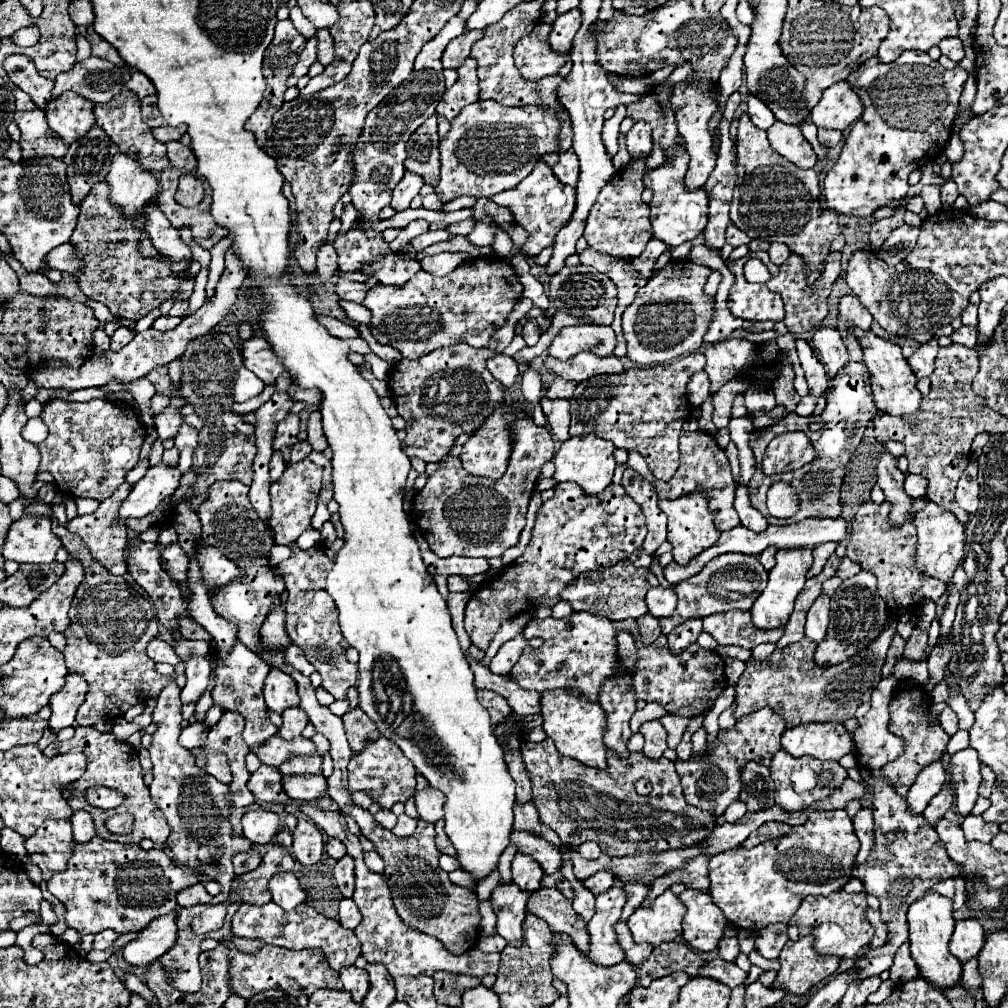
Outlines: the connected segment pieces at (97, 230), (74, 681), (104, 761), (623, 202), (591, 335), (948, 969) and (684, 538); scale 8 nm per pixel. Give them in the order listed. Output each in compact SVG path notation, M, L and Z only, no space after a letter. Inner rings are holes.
M102 181L96 183L90 195L80 203L80 217L70 237L70 243L74 243L74 247L84 259L84 269L76 273L84 295L104 303L112 315L134 321L156 309L162 301L170 299L178 287L180 287L178 299L188 299L194 289L194 281L174 283L178 275L174 275L166 263L144 259L138 253L136 243L142 237L142 229L144 229L142 211L136 215L134 221L126 221L120 209L116 209L108 201L108 185Z
M70 673L66 677L66 685L58 693L52 695L52 699L50 699L50 709L52 709L50 729L54 733L58 733L64 727L74 725L76 711L78 711L80 703L84 701L86 691L88 691L88 685L82 679L82 675Z
M76 727L76 733L74 733L74 737L70 741L64 741L64 743L58 743L58 745L54 745L54 743L48 745L44 749L44 755L56 755L56 751L58 753L68 753L74 747L82 747L84 749L84 755L88 759L88 765L86 765L84 777L80 777L80 781L76 781L72 785L64 785L62 793L64 793L64 799L68 801L68 805L74 811L76 809L86 809L94 817L96 835L98 837L104 837L108 841L120 841L120 843L138 843L144 837L146 839L152 839L156 845L166 843L166 839L170 835L170 827L164 821L164 815L156 809L156 805L150 799L148 787L146 787L146 783L142 779L138 751L132 745L124 745L124 743L116 741L116 737L112 733L100 733L94 727ZM96 785L104 785L104 787L110 787L110 789L122 793L124 795L124 803L120 807L116 807L116 809L98 809L98 807L90 805L86 801L86 791L90 787L96 787ZM116 813L132 813L134 815L132 833L128 833L128 835L114 835L114 833L108 833L108 829L104 829L104 821L108 817L114 817Z
M632 159L624 169L612 177L612 181L600 191L596 205L590 211L584 237L588 245L600 253L608 253L612 257L638 257L648 241L652 239L650 227L650 207L642 201L642 175L648 171L642 159Z
M576 325L564 327L550 345L550 355L564 361L580 351L592 351L600 357L612 355L616 347L616 337L610 327L604 325Z
M928 891L924 897L916 899L908 909L908 929L910 929L910 953L916 961L920 975L928 979L936 987L950 987L960 981L962 963L952 957L948 951L948 941L954 931L954 917L952 917L952 899Z
M694 491L692 495L684 495L678 499L662 499L658 505L668 515L668 541L674 547L672 555L678 565L686 565L692 557L696 557L698 553L702 553L718 541L720 531L714 527L712 515L708 511L708 499L702 491Z

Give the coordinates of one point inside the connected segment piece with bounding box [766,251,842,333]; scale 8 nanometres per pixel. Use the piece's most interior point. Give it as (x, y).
(806, 305)

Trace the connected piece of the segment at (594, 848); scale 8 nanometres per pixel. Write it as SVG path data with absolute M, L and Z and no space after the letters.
M592 841L574 847L574 851L580 853L582 857L600 857L600 847L598 847L598 843L592 843Z

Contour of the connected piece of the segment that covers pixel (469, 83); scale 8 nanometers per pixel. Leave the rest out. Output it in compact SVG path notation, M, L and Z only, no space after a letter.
M468 57L462 67L458 69L458 81L446 89L444 97L440 99L436 113L448 121L454 121L462 107L474 103L478 99L478 77L476 77L476 61Z

